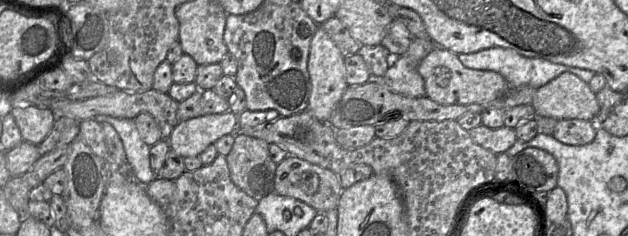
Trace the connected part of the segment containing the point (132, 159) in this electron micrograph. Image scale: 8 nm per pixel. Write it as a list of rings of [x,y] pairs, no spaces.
[[[99,116],[94,120],[99,123],[107,122],[113,126],[122,141],[135,179],[142,185],[149,185],[156,178],[150,166],[150,146],[141,139],[135,120],[111,116]]]

